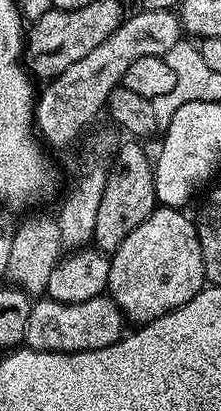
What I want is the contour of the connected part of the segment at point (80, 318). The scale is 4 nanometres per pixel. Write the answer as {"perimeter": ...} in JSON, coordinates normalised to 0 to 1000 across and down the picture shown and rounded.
{"perimeter":[[[484,715],[403,725],[403,735],[330,735],[326,740],[176,725],[140,742],[113,837],[118,844],[172,856],[457,852],[557,825],[566,815],[557,788],[566,791],[566,771],[552,752]]]}

